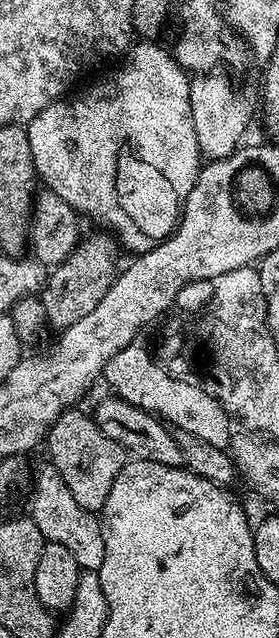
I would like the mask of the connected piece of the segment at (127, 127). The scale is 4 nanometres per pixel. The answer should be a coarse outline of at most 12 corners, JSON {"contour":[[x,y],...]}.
{"contour":[[121,72],[27,126],[33,171],[122,249],[173,234],[203,167],[190,73]]}

